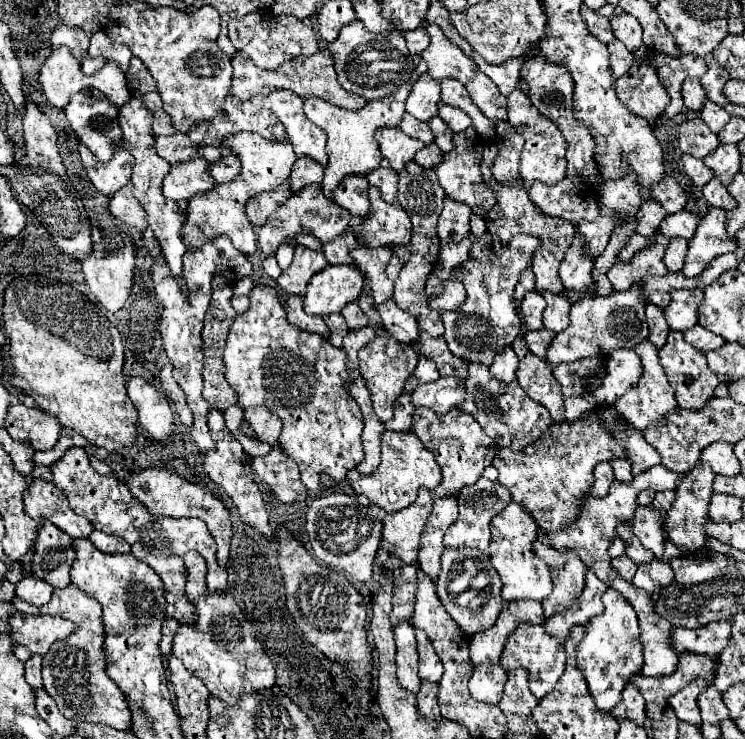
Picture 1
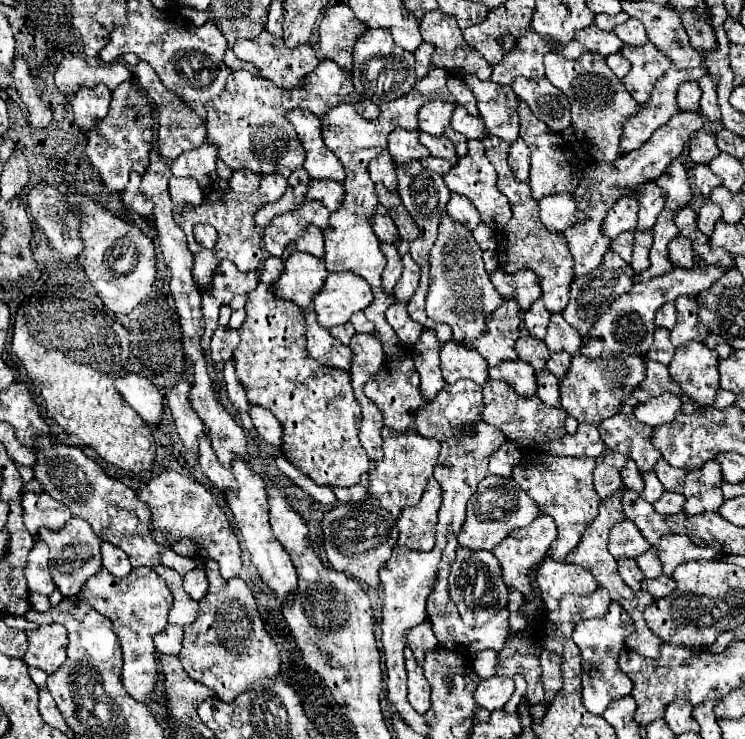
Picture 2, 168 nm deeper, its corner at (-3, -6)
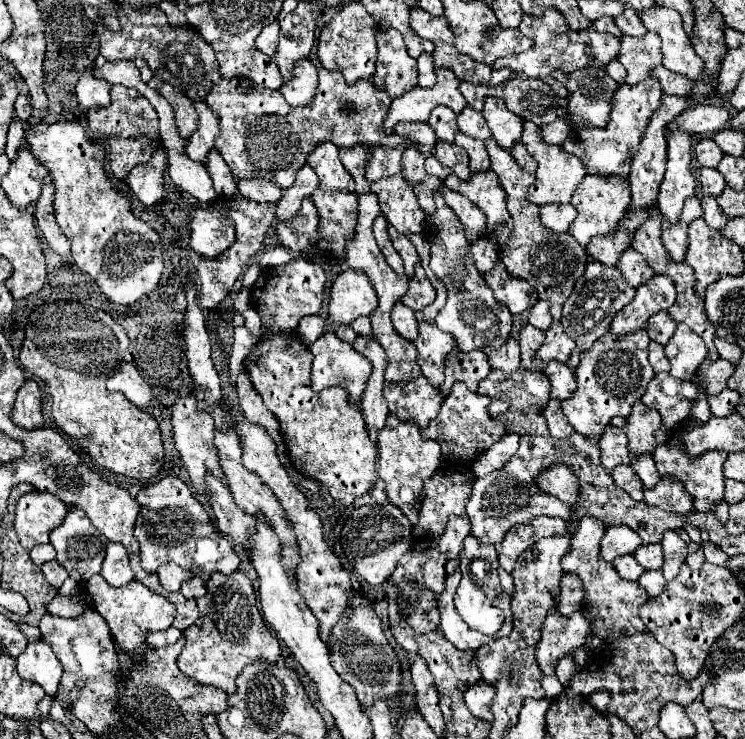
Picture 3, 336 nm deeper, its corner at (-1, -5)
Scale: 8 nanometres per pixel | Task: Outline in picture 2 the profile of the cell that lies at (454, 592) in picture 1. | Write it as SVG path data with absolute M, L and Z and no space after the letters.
M466 547L456 549L456 561L448 579L450 599L456 603L460 617L466 625L484 625L508 605L508 587L502 581L502 569L498 559L490 551L470 551Z

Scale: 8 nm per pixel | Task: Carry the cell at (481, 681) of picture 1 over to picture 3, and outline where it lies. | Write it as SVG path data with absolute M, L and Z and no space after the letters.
M476 682L466 694L466 706L468 710L480 718L480 720L486 720L486 722L492 722L492 712L490 712L490 704L492 704L492 698L494 698L496 690L492 686L488 686L488 682Z

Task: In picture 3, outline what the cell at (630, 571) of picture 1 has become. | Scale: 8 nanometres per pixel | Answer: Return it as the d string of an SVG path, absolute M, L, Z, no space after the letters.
M632 554L616 558L612 564L614 564L616 572L618 572L622 578L626 578L626 580L638 580L640 574L644 572L644 568L636 562L636 558L634 558Z

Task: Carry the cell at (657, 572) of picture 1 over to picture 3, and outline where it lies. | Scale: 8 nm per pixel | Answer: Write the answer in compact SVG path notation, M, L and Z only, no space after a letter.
M644 572L644 574L638 578L638 584L648 592L650 598L658 596L658 594L666 588L666 580L664 580L662 572Z

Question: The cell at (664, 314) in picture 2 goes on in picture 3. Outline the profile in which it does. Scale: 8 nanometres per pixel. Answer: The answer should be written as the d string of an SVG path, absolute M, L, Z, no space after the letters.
M658 312L648 320L646 330L654 342L660 342L662 346L666 346L676 330L676 322L672 322L672 318L666 312Z

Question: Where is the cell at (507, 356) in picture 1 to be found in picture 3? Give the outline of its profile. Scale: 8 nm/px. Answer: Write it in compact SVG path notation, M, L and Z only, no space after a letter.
M520 368L512 374L504 374L502 370L492 370L488 374L488 378L484 378L478 386L478 394L490 396L490 398L508 398L510 406L508 412L498 414L494 418L498 418L500 422L506 424L508 432L514 432L518 436L524 434L536 434L536 436L546 436L548 434L548 426L544 422L544 416L540 414L540 410L544 410L544 406L548 406L550 400L550 382L546 378L544 372L532 372L526 368Z

